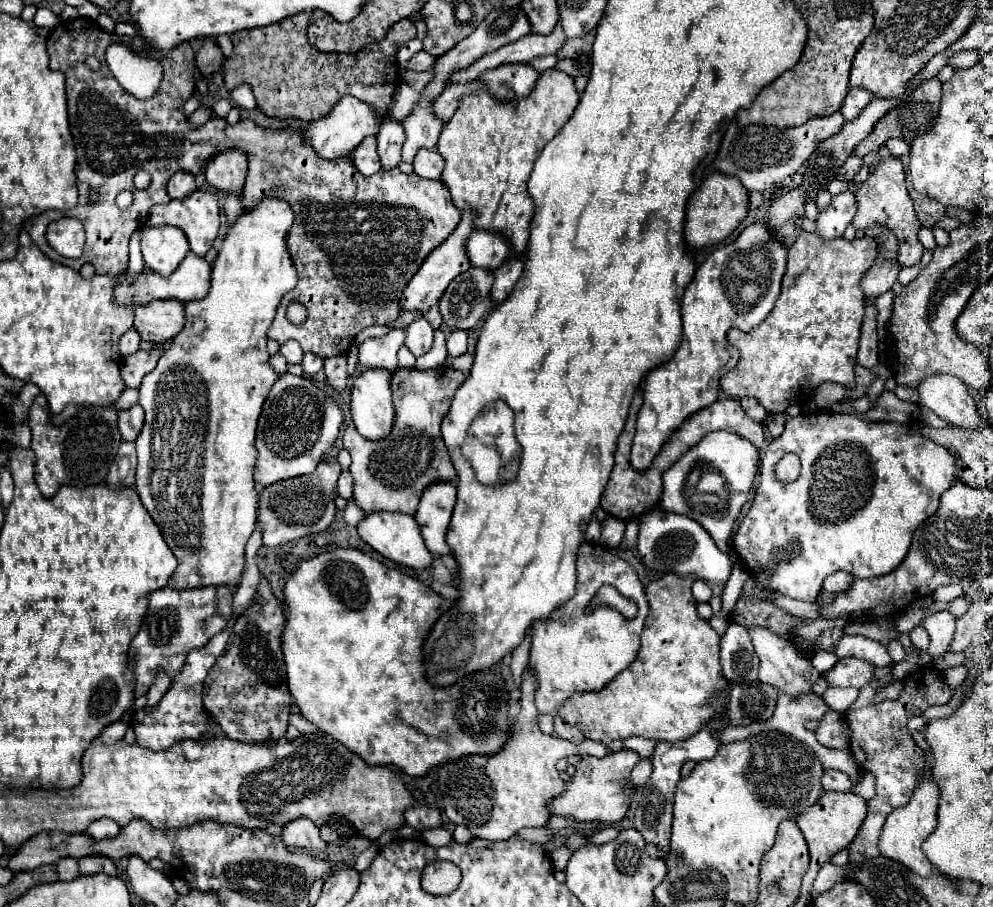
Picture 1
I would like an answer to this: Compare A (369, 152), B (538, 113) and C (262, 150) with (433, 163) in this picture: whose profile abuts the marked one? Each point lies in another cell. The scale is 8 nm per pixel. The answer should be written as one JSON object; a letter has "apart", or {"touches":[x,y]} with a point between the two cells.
{"A":"apart","B":{"touches":[444,161]},"C":{"touches":[425,177]}}

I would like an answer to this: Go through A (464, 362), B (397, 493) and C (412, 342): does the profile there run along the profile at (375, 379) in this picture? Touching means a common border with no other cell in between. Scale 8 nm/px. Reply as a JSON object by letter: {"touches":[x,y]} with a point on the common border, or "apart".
{"A":"apart","B":{"touches":[391,421]},"C":"apart"}

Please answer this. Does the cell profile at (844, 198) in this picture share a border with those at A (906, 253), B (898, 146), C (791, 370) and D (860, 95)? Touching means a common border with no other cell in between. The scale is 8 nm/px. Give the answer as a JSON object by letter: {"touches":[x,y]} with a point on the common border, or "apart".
{"A":{"touches":[856,205]},"B":"apart","C":{"touches":[827,239]},"D":"apart"}

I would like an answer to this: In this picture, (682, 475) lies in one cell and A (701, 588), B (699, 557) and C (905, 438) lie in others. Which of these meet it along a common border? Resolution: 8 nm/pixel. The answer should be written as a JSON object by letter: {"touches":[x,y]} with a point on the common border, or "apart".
{"A":"apart","B":{"touches":[698,523]},"C":{"touches":[731,539]}}

